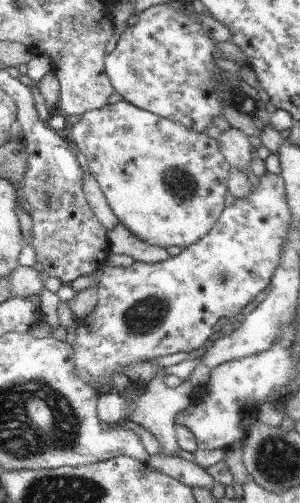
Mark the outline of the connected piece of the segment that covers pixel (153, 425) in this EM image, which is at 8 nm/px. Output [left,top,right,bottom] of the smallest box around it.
[97,373,194,457]

